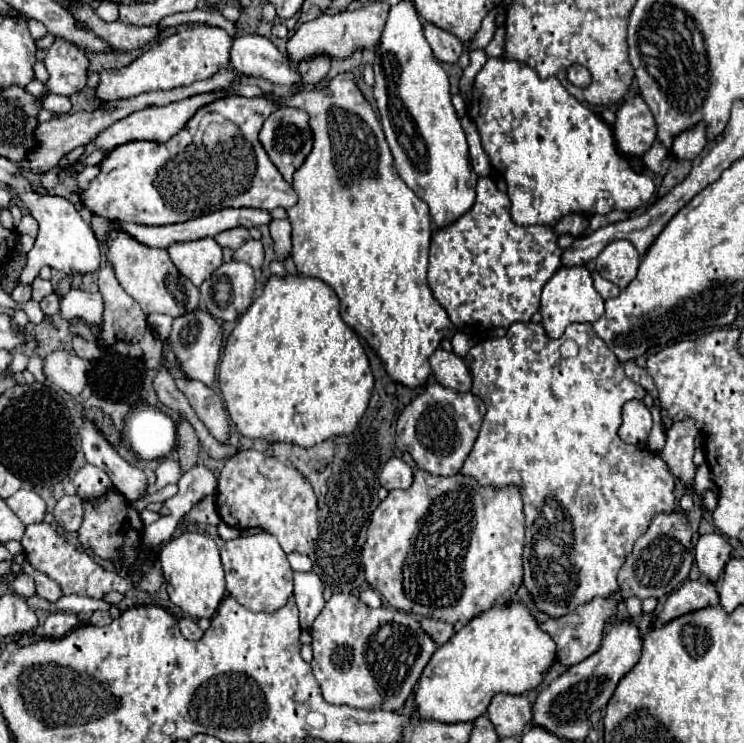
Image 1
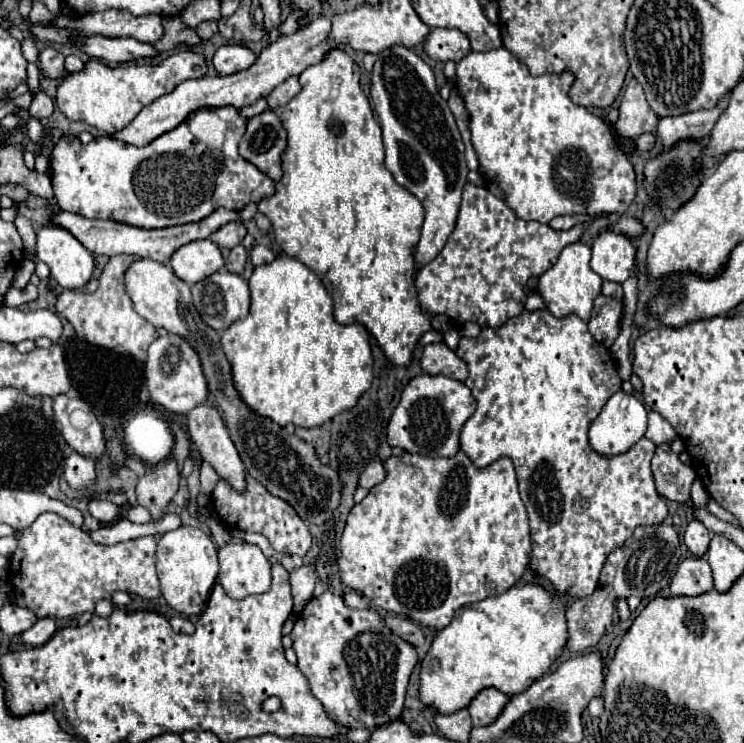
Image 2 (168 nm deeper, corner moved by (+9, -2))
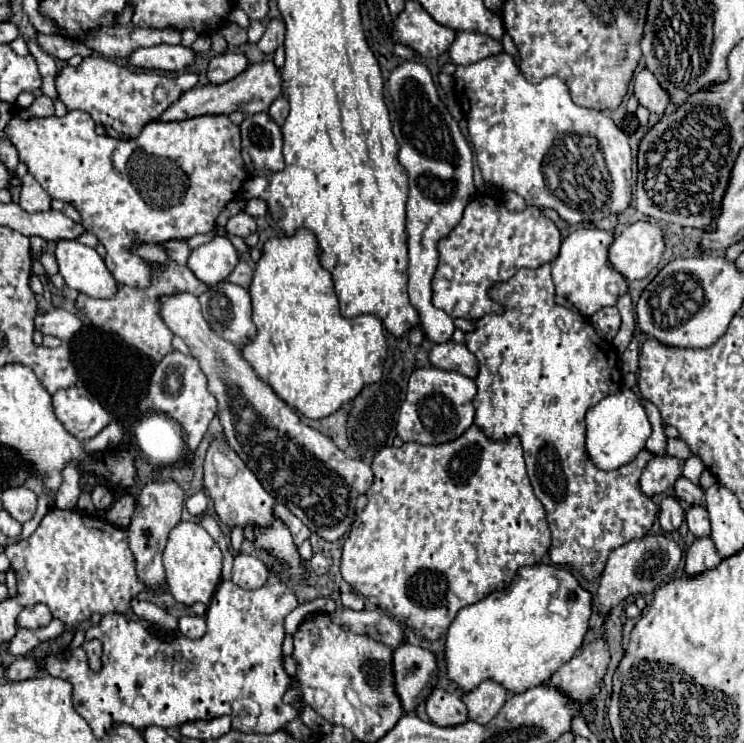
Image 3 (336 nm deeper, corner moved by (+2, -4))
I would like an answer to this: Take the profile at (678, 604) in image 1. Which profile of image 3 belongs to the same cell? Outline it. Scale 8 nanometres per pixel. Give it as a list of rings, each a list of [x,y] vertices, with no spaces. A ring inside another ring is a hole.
[[[704,538],[704,540],[694,540],[694,544],[688,548],[686,552],[686,566],[684,566],[684,574],[688,578],[700,576],[706,570],[712,570],[720,564],[720,556],[716,552],[716,546],[712,542],[712,538]]]

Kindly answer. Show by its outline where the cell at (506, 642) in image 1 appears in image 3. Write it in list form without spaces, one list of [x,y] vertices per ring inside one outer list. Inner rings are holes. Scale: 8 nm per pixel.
[[[524,566],[506,590],[492,592],[456,614],[446,634],[448,680],[462,692],[474,690],[484,680],[494,680],[512,694],[544,684],[580,650],[590,614],[592,596],[568,568]],[[558,602],[566,602],[566,610],[558,610]]]

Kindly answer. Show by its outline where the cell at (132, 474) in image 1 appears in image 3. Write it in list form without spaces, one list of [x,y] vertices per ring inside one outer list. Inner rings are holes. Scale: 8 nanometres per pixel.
[[[66,388],[52,396],[56,418],[80,442],[94,438],[110,424],[110,414],[86,388]]]

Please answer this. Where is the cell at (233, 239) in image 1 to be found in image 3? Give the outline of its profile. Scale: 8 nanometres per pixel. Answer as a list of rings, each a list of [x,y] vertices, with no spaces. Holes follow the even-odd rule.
[[[240,212],[228,220],[226,232],[240,236],[240,238],[248,238],[250,234],[256,232],[256,220],[252,216],[248,216],[246,212]]]

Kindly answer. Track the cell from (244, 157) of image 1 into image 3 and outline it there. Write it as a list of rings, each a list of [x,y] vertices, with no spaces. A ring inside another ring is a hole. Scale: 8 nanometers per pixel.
[[[68,112],[64,118],[56,118],[56,116],[50,116],[50,118],[36,118],[36,120],[20,120],[16,114],[14,118],[10,120],[10,124],[4,128],[6,136],[10,136],[12,144],[18,148],[18,154],[20,154],[20,160],[28,166],[28,172],[38,180],[38,184],[50,194],[50,198],[58,198],[58,200],[64,200],[68,204],[72,204],[80,214],[82,214],[82,224],[86,228],[86,232],[92,232],[98,236],[98,240],[104,244],[106,248],[106,266],[108,270],[112,272],[112,276],[116,278],[116,282],[120,284],[128,284],[128,286],[142,286],[148,284],[150,280],[150,270],[148,270],[148,262],[130,254],[128,248],[130,246],[140,246],[140,244],[160,244],[164,240],[172,240],[172,238],[192,238],[194,234],[202,234],[202,232],[208,232],[214,228],[216,224],[216,218],[218,214],[224,210],[224,206],[238,194],[238,190],[242,188],[242,184],[248,180],[248,170],[244,166],[244,160],[242,160],[242,154],[240,154],[240,128],[236,124],[230,122],[228,116],[198,116],[198,118],[190,118],[190,120],[184,120],[184,122],[152,122],[152,124],[146,124],[142,134],[138,138],[110,138],[110,136],[98,136],[94,132],[94,120],[86,114],[86,112]],[[180,172],[182,176],[186,178],[186,184],[184,188],[180,190]]]

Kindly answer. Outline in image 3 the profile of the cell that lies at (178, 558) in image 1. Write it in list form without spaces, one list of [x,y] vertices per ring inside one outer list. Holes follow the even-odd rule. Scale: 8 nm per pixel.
[[[180,522],[172,528],[166,550],[164,550],[164,570],[166,586],[176,602],[192,606],[196,602],[210,604],[222,572],[222,552],[214,538],[196,522]]]

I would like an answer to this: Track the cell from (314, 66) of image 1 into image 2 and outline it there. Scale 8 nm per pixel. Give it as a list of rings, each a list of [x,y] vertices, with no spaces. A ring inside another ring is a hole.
[[[291,76],[287,78],[283,84],[279,84],[269,96],[267,96],[267,104],[271,110],[279,108],[279,106],[285,106],[297,92],[301,90],[301,84],[297,80],[297,76]]]

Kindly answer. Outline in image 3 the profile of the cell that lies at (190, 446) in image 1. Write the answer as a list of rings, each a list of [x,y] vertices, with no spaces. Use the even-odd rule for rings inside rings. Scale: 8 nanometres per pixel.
[[[154,480],[146,484],[136,500],[136,512],[128,528],[128,538],[132,554],[136,556],[138,578],[144,580],[148,586],[162,586],[166,582],[162,568],[162,552],[166,548],[170,530],[180,522],[182,508],[184,508],[184,492],[180,484],[174,480]]]

